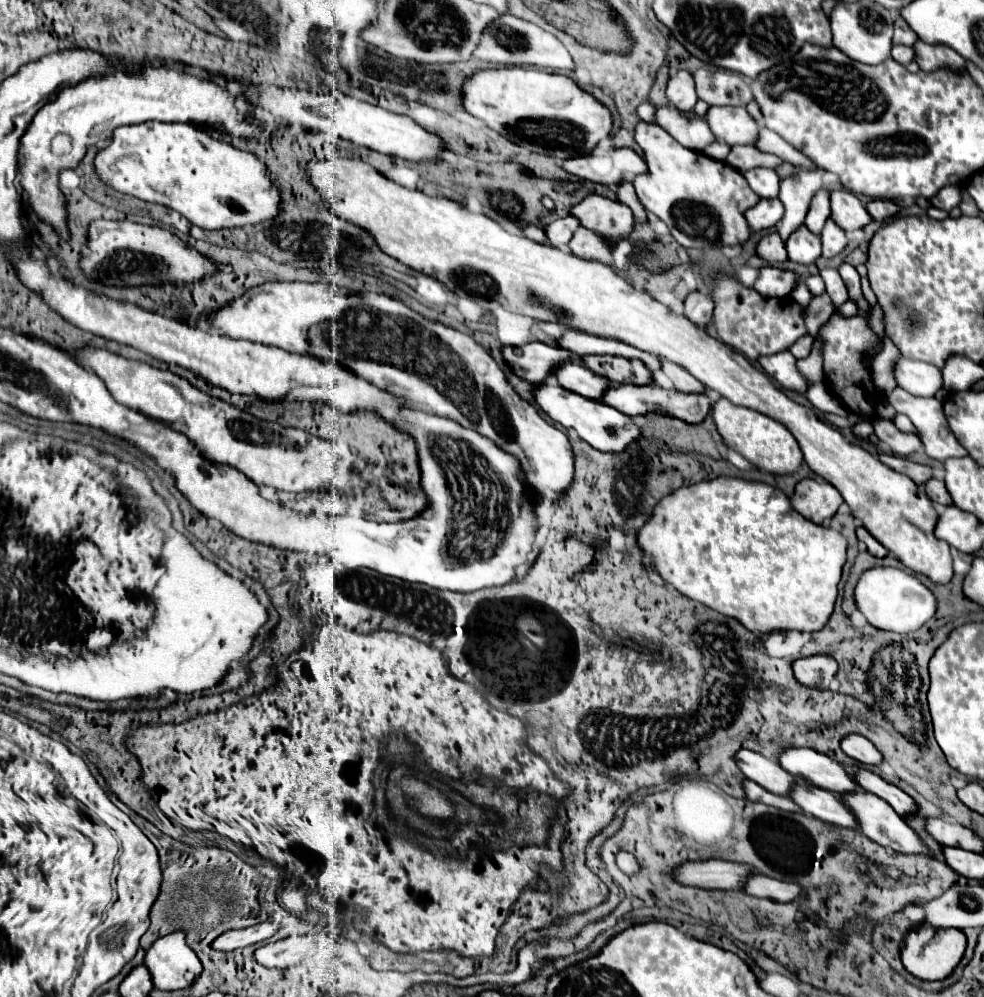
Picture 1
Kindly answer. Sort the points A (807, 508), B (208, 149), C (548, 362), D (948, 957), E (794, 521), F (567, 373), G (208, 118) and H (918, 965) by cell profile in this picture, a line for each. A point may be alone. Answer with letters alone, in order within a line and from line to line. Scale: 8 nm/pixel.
A
B
C
D H
E
F
G

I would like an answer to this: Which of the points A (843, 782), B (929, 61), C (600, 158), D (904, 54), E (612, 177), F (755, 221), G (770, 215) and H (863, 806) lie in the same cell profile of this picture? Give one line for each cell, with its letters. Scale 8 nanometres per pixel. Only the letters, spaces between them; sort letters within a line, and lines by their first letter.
A
B
C E
D
F G
H

